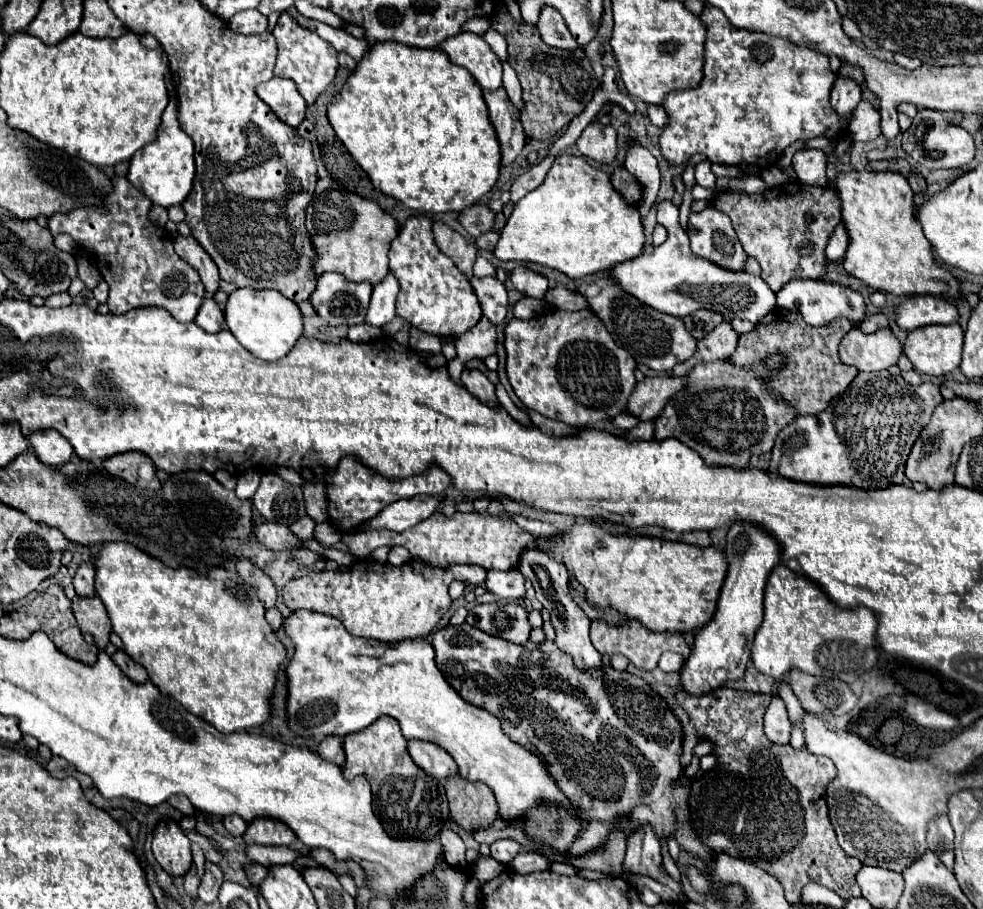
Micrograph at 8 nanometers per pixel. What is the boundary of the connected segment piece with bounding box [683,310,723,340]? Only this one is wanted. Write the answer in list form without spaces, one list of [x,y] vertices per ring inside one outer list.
[[[697,310],[693,316],[687,316],[683,318],[687,330],[697,338],[701,340],[707,332],[711,332],[717,324],[721,324],[721,316],[715,314],[715,312],[709,312],[709,310]]]

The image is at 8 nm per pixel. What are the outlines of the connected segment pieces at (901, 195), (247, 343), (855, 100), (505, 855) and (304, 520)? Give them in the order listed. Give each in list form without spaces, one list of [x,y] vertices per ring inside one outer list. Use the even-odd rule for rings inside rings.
[[[851,170],[851,172],[837,176],[835,188],[843,200],[843,222],[849,232],[849,240],[851,240],[847,254],[845,254],[845,262],[843,262],[843,268],[851,276],[865,282],[873,290],[889,292],[895,296],[919,296],[919,294],[925,296],[925,294],[929,294],[929,296],[941,296],[947,300],[963,298],[961,284],[955,280],[955,276],[935,262],[931,244],[927,242],[927,236],[923,234],[919,220],[915,220],[915,202],[913,202],[915,194],[913,194],[909,182],[901,174]]]
[[[237,288],[229,294],[225,308],[225,322],[233,336],[257,358],[273,362],[283,358],[293,344],[303,336],[303,316],[295,302],[283,298],[283,294],[275,290],[251,290]]]
[[[837,78],[831,92],[831,106],[839,116],[849,116],[861,102],[863,88],[851,78]]]
[[[511,838],[509,840],[497,840],[491,844],[491,856],[501,864],[509,864],[519,852],[521,852],[519,842],[515,842]]]
[[[305,515],[293,522],[290,529],[297,537],[309,540],[313,537],[315,527],[316,522],[309,515]]]

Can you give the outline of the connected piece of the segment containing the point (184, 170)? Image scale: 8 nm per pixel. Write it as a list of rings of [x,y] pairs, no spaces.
[[[169,104],[163,114],[163,122],[159,126],[159,136],[155,142],[143,146],[131,162],[129,162],[129,174],[127,180],[139,188],[155,206],[175,206],[183,204],[185,198],[191,192],[195,176],[195,158],[193,158],[193,142],[191,138],[181,130],[177,122],[177,106]]]

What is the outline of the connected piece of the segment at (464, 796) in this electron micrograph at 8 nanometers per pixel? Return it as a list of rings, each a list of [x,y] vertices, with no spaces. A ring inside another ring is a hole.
[[[459,774],[445,780],[451,818],[467,832],[489,828],[499,818],[495,796],[481,782],[467,782]]]

